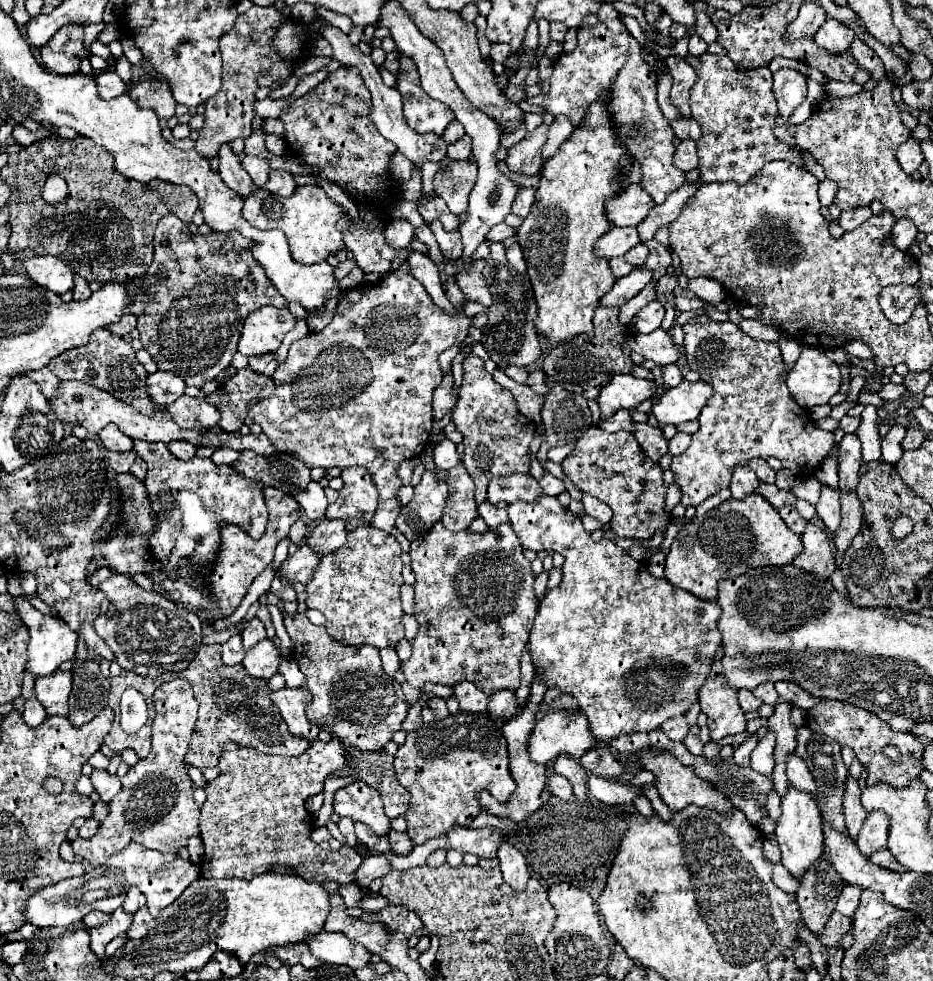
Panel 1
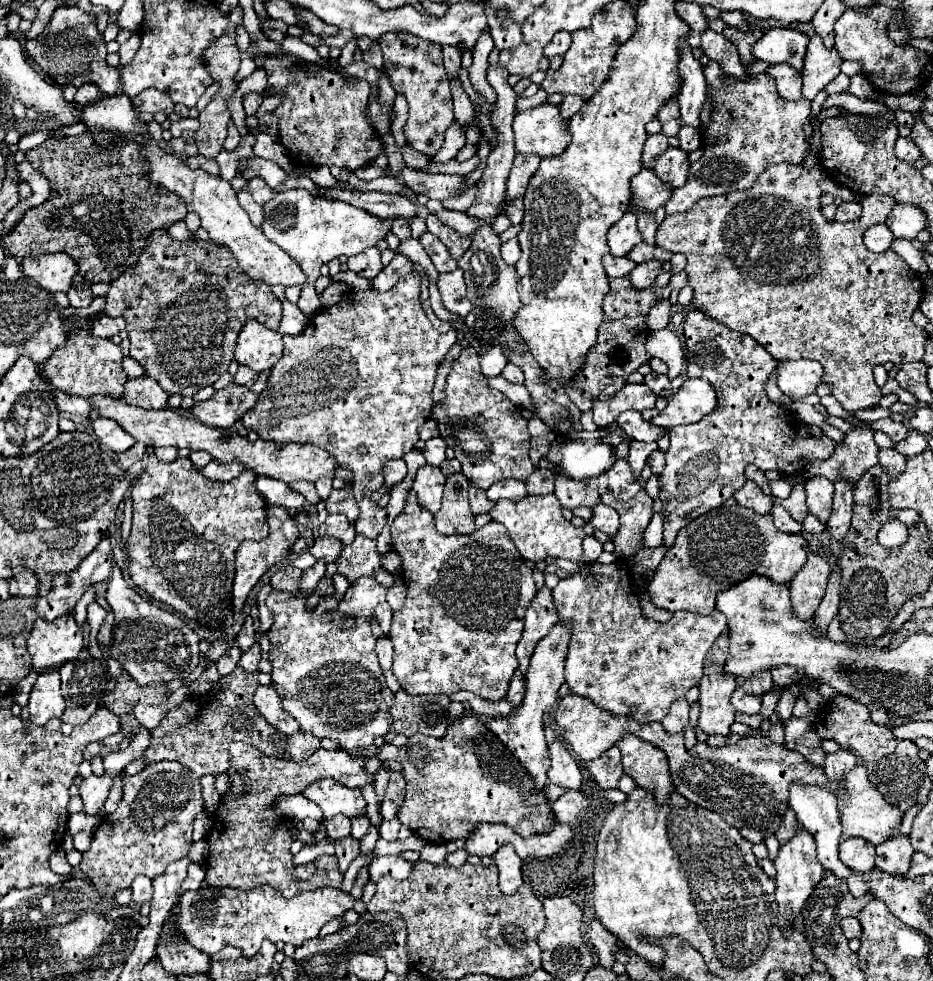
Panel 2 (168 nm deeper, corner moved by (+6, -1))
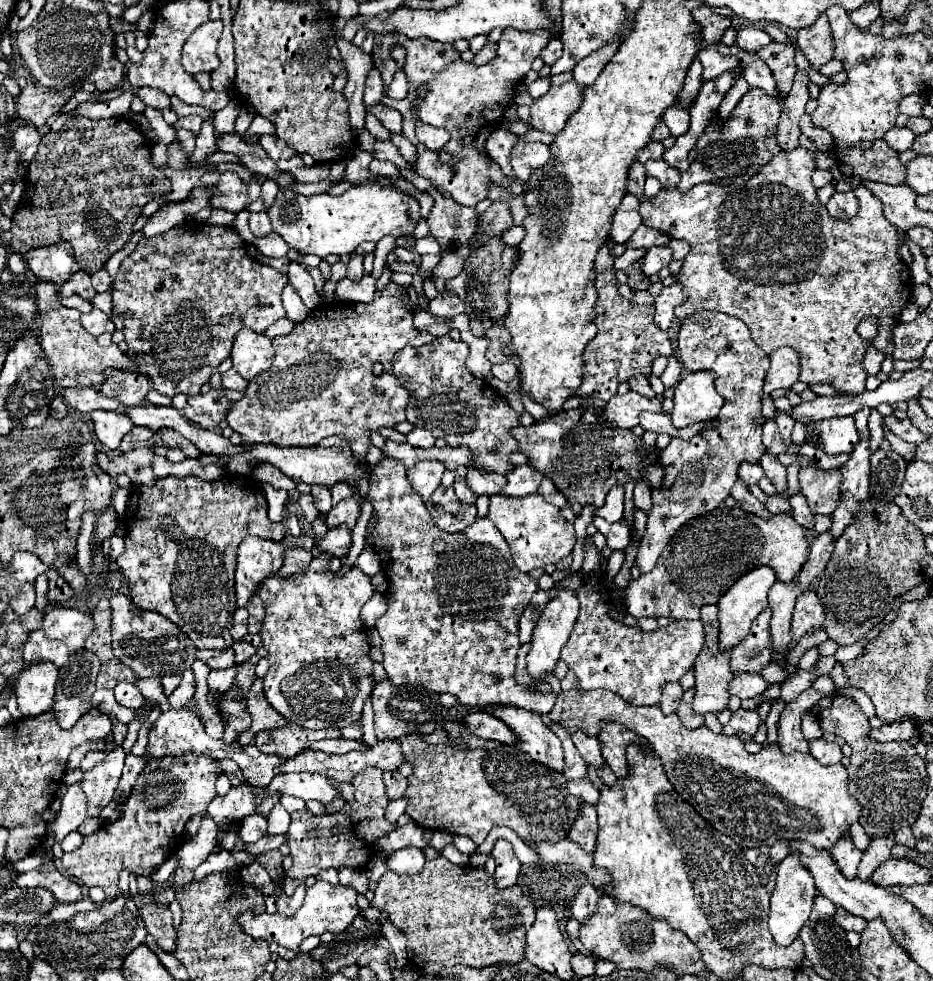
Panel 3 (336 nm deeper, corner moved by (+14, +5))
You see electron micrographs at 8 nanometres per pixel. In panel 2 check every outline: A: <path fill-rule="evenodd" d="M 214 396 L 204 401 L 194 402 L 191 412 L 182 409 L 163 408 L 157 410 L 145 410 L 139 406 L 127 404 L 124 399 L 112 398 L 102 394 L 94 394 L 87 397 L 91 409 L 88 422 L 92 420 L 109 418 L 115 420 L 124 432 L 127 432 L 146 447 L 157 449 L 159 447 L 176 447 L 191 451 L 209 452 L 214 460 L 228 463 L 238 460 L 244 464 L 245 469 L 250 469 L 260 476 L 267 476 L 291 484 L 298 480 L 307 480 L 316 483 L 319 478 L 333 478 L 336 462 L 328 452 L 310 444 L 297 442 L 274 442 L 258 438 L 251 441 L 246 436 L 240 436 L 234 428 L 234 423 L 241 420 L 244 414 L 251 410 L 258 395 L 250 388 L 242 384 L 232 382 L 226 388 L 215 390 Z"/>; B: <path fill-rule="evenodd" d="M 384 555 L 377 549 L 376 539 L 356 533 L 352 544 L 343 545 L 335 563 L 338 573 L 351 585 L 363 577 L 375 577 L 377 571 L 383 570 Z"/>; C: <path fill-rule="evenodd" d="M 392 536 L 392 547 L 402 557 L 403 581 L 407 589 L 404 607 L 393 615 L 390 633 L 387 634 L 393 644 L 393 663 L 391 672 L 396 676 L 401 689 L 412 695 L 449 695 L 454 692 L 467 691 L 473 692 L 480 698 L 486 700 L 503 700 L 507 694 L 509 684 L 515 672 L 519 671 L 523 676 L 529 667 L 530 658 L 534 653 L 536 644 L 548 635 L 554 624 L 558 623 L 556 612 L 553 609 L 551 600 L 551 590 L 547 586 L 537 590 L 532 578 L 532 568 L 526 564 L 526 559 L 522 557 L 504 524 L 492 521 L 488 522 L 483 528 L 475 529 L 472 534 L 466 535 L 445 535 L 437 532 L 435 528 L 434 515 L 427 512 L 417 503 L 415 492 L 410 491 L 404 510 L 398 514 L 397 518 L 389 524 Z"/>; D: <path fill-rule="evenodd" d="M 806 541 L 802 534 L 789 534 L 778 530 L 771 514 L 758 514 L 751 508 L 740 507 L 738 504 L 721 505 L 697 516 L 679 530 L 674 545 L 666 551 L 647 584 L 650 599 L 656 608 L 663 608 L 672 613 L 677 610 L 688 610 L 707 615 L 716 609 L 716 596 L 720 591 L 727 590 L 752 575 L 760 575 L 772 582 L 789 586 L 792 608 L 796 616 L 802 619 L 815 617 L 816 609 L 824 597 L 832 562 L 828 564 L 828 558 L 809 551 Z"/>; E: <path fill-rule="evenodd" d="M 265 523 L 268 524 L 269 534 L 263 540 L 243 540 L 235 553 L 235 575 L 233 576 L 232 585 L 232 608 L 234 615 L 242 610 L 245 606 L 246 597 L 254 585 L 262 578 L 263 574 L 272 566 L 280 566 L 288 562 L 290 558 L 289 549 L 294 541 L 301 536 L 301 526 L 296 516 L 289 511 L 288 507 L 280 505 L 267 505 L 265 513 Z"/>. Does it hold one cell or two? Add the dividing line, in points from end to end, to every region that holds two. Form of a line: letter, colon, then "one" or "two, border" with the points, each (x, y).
A: two, border (189, 412), (207, 425), (222, 428), (232, 427)
B: one
C: two, border (537, 590), (525, 609), (523, 630), (515, 645), (514, 652), (517, 660), (517, 670)
D: two, border (808, 550), (805, 562), (788, 581), (788, 584)
E: one

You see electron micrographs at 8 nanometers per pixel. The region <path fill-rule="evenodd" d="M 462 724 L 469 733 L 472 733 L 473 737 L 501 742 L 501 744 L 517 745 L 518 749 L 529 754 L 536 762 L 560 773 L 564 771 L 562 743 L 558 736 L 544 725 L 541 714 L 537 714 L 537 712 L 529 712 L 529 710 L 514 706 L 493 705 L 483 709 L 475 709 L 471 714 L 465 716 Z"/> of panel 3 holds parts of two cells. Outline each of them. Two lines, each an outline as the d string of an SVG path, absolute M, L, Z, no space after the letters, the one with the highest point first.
M503 705L483 709L512 730L518 749L529 754L536 762L563 773L565 762L562 743L558 736L544 725L541 714Z
M475 709L471 714L465 716L462 724L469 733L472 733L473 737L501 742L501 744L517 745L512 730L508 729L508 726L504 725L499 718L485 712L484 709Z

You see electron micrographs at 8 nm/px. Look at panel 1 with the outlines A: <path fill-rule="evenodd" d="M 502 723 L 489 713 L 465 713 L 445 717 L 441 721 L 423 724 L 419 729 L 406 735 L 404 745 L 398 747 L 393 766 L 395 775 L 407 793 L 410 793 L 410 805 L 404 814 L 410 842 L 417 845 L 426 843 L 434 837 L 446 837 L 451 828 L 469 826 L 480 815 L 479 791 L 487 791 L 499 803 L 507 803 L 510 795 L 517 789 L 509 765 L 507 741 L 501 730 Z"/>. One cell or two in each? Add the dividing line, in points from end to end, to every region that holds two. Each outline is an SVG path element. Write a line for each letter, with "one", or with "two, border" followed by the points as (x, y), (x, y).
A: one

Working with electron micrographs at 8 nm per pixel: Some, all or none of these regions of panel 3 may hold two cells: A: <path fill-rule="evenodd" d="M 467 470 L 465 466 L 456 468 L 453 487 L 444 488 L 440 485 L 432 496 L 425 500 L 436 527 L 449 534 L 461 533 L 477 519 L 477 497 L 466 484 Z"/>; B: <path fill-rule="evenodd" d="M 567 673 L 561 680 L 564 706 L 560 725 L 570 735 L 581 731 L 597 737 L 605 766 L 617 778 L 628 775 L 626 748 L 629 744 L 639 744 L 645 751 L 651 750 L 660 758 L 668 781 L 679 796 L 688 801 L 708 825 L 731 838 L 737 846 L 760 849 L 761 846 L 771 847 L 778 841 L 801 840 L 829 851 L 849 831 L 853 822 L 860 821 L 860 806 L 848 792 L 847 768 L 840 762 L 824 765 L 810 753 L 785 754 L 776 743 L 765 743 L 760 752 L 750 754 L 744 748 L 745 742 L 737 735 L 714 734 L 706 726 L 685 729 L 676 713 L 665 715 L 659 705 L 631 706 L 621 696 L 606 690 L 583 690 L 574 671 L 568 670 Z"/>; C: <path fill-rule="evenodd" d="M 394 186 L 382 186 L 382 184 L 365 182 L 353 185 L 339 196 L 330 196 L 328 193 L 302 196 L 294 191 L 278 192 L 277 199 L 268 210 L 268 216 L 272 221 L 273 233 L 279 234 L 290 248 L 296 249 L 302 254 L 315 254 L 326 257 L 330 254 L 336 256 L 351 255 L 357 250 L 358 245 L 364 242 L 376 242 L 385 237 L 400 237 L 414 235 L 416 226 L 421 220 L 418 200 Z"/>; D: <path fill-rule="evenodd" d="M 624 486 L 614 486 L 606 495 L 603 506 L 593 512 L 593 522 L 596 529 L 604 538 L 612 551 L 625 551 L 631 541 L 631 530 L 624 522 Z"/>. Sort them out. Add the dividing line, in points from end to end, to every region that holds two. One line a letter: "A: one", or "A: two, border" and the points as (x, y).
A: two, border (453, 487), (455, 495), (461, 501), (474, 504)
B: two, border (597, 736), (599, 725), (604, 720), (617, 722), (642, 737), (650, 749)
C: one
D: two, border (594, 517), (601, 516), (610, 522), (621, 520)

